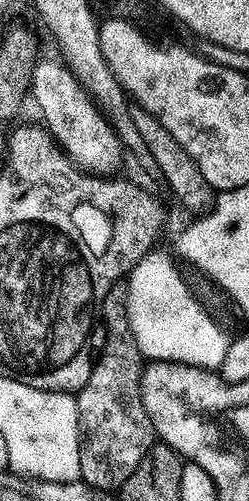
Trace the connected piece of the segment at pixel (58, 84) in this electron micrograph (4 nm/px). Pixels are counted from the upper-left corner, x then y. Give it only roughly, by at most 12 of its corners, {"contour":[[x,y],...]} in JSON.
{"contour":[[34,62],[28,94],[82,172],[109,177],[122,138],[64,62]]}

